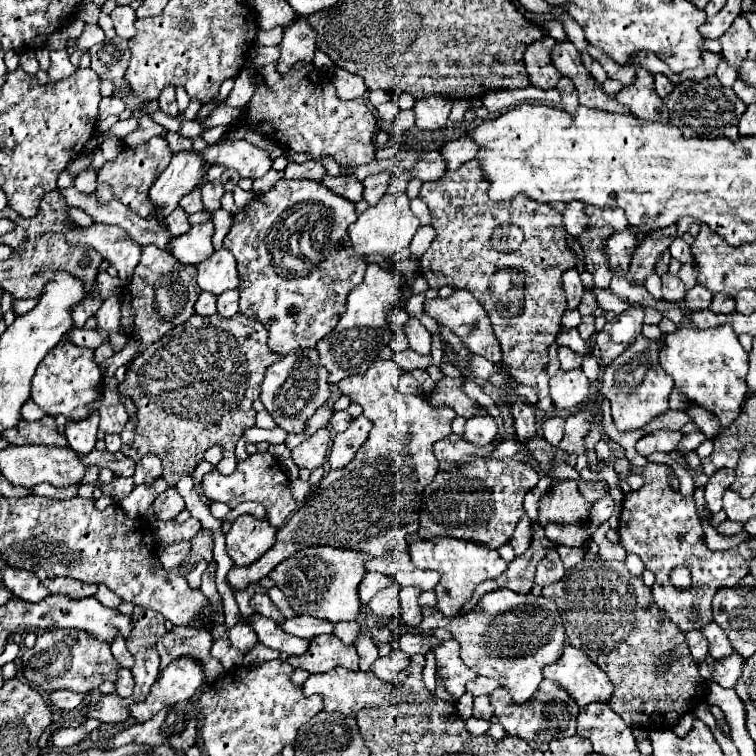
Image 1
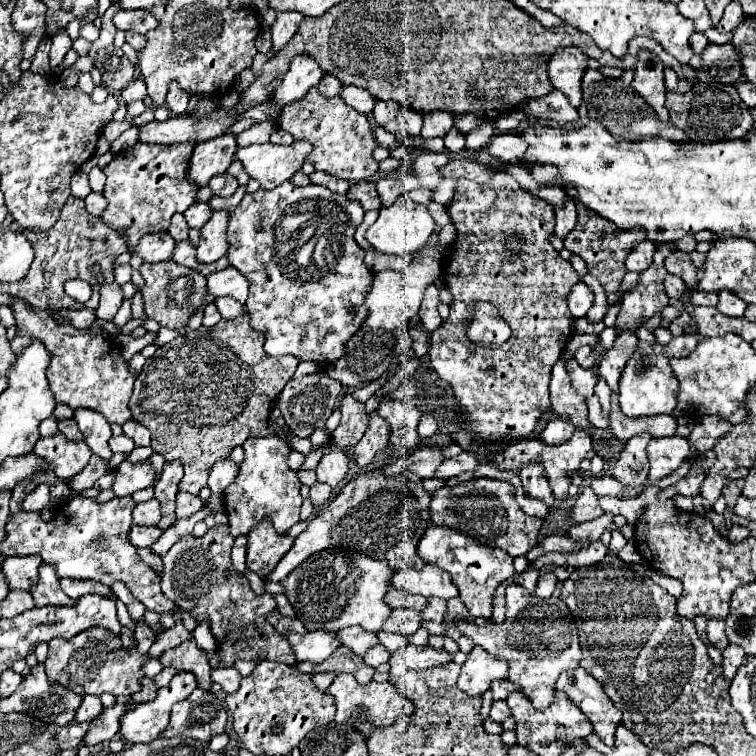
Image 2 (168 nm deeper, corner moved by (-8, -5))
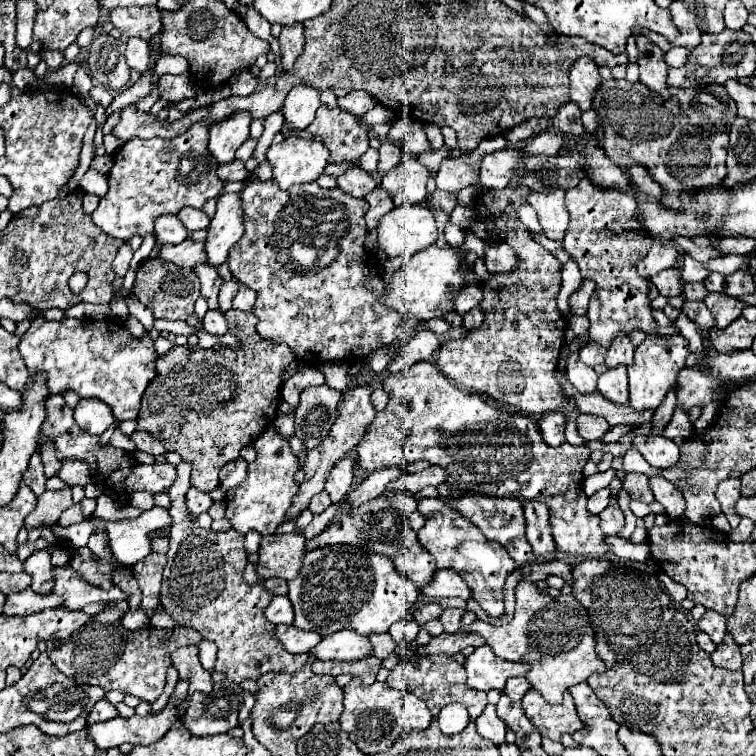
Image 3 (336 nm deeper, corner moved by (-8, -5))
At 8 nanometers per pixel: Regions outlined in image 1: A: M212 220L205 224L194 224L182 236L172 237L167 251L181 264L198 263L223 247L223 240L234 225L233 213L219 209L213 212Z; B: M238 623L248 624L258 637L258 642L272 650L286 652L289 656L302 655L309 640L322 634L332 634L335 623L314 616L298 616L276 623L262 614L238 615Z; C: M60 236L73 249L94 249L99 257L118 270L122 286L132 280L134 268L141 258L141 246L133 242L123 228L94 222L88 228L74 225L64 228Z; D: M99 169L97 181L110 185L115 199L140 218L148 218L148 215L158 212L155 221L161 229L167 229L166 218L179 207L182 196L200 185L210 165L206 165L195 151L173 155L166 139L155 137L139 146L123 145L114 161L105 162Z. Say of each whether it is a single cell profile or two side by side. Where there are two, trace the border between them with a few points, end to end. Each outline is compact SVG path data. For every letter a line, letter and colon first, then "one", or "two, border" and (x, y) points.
A: two, border (212, 220), (214, 229), (212, 246), (214, 250)
B: two, border (278, 623), (287, 633), (308, 641)
C: one
D: two, border (172, 154), (170, 161), (149, 187), (147, 199), (150, 202), (152, 213)

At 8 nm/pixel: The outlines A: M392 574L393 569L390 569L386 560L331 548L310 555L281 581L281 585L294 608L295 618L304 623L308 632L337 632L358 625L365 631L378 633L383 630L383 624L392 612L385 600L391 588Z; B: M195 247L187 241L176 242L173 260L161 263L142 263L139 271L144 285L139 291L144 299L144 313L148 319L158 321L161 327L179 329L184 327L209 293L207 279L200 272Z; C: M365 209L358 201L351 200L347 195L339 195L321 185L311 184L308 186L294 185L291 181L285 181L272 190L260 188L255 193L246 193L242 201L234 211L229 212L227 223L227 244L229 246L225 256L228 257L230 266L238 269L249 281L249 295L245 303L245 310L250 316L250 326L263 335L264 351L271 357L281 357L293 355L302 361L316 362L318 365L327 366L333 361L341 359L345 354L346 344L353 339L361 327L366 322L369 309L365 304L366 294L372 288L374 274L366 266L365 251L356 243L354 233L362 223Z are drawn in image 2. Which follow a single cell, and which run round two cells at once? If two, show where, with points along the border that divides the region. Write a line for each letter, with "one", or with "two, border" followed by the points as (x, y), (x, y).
A: one
B: two, border (172, 260), (194, 268), (199, 272)
C: one

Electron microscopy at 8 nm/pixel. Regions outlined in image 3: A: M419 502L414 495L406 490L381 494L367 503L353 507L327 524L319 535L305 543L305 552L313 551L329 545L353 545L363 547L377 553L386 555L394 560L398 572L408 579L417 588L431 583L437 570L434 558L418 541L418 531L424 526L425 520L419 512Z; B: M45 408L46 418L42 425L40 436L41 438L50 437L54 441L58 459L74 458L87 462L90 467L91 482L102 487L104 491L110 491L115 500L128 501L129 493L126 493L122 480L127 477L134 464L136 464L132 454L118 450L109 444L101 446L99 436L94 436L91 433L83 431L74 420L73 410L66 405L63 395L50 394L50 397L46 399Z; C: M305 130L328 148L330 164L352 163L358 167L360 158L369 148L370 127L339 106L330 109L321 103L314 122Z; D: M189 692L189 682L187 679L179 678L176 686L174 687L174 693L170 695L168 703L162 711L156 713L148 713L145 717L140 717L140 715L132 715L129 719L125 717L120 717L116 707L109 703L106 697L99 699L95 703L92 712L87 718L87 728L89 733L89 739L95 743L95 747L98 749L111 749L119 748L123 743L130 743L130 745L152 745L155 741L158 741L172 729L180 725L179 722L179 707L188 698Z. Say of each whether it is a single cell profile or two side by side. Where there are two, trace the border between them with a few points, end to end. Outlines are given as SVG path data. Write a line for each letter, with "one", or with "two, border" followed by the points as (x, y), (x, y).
A: one
B: one
C: one
D: two, border (118, 716), (113, 716), (87, 726)

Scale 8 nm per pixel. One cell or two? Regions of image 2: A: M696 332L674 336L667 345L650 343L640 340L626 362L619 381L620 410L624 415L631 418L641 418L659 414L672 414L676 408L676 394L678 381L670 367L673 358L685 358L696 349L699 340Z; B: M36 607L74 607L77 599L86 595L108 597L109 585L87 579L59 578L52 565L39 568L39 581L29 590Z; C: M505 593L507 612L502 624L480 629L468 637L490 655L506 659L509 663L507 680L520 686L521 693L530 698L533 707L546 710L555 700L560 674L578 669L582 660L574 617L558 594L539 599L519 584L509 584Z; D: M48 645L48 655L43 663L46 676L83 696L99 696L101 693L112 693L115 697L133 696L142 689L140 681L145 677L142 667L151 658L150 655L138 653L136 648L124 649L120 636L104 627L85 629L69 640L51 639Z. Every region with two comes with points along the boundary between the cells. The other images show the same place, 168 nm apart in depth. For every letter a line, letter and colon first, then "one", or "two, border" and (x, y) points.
A: one
B: two, border (60, 578), (59, 584), (61, 588), (76, 600)
C: one
D: one

